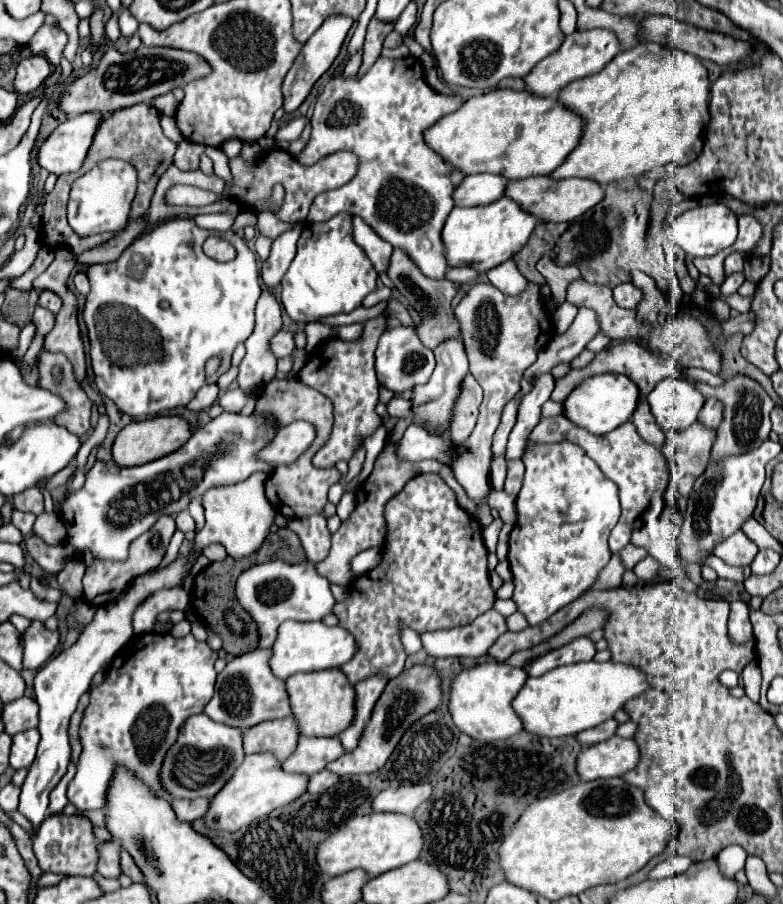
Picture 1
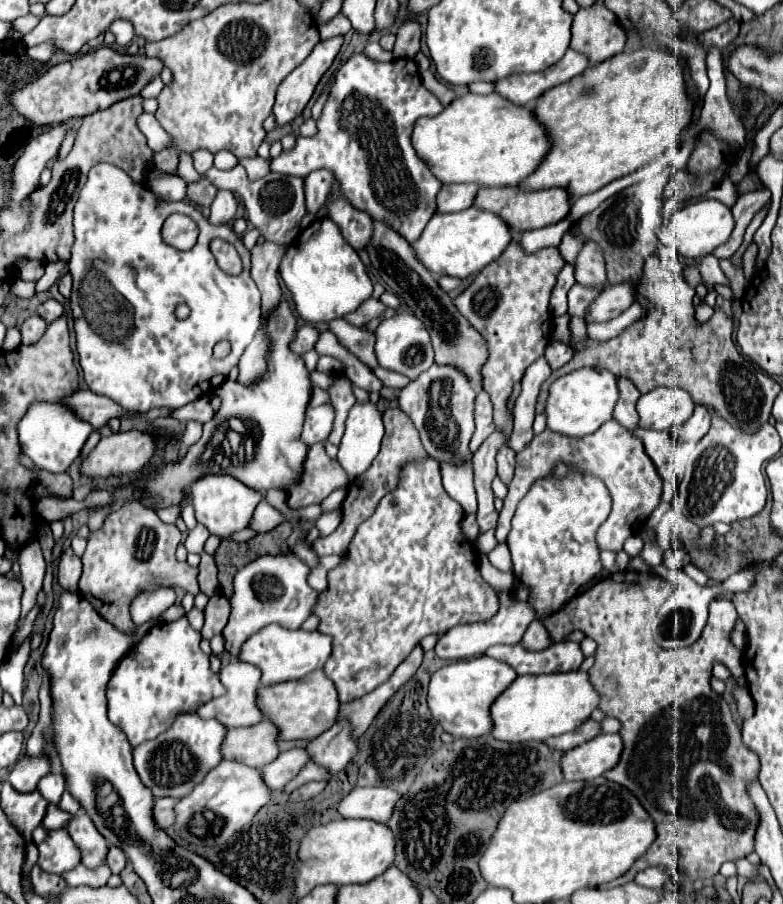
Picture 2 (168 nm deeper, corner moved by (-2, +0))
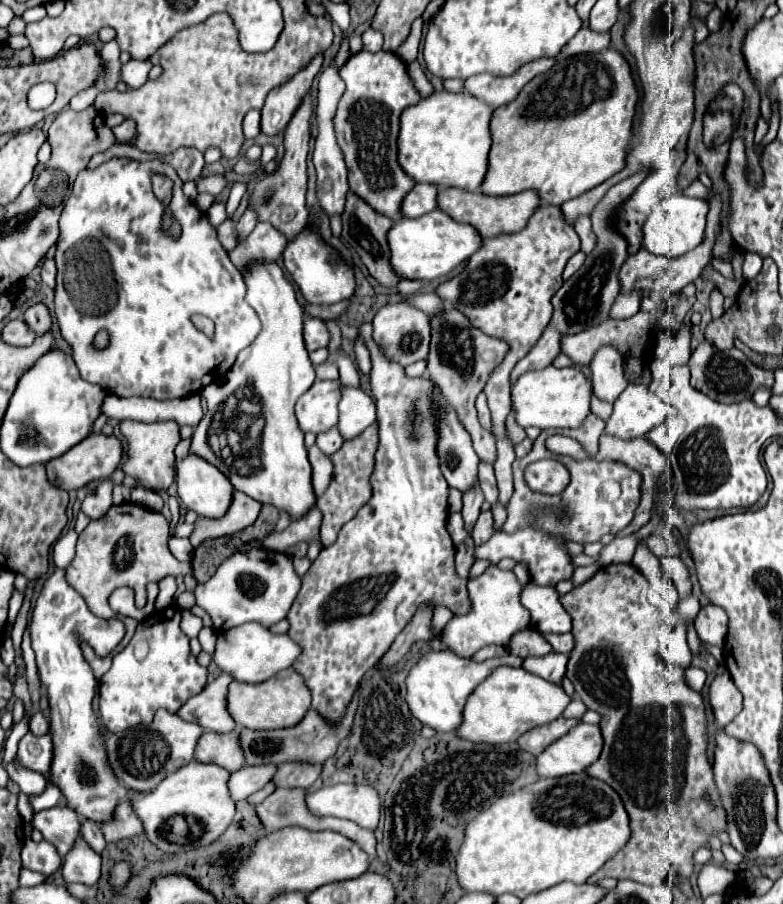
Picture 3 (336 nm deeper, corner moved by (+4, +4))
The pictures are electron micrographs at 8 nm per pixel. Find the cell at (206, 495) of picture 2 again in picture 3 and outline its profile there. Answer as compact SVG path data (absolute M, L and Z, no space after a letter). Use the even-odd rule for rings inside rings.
M189 452L183 460L175 462L175 476L177 476L177 496L187 510L193 510L199 516L207 516L207 518L219 518L227 512L233 498L233 486L223 476L223 472L213 468L213 464Z

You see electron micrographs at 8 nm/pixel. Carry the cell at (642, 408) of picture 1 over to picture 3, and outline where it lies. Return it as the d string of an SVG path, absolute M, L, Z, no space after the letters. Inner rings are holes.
M613 346L599 348L591 360L591 374L593 374L593 392L597 398L615 402L617 396L627 388L623 376L623 356Z

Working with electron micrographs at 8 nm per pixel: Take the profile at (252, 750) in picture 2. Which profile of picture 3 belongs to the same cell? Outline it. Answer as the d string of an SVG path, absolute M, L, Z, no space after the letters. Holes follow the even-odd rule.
M203 732L201 740L197 742L195 760L203 764L217 764L229 772L237 772L243 766L243 752L237 732Z

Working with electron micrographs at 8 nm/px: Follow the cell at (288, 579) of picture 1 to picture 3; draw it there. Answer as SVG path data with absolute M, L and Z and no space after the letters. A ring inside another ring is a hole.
M259 548L243 554L237 552L227 558L205 584L197 584L195 598L197 604L211 616L215 630L219 632L245 622L259 622L269 628L285 618L285 612L289 612L299 588L301 578L295 574L291 558L281 552Z

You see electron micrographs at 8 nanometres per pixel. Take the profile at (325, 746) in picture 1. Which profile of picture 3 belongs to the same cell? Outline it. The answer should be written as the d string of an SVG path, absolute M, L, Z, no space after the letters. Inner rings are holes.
M245 766L231 774L229 778L229 794L233 800L245 800L249 794L261 790L271 776L275 774L275 766Z

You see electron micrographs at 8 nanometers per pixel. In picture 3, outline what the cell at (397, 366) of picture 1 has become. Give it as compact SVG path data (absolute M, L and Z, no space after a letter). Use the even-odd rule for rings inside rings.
M393 302L383 306L373 318L373 338L381 344L385 356L401 366L409 366L417 360L427 358L431 328L429 328L429 314L423 310L407 304L407 302Z

